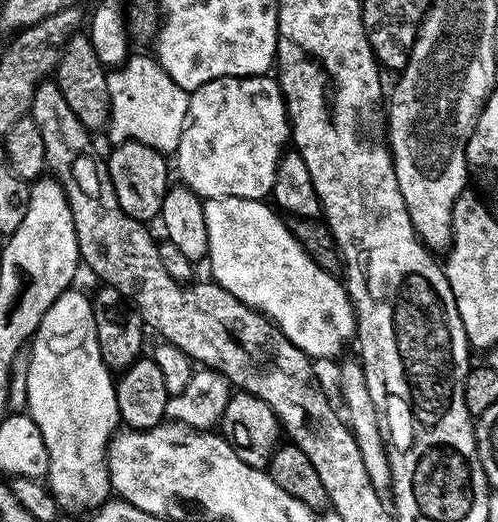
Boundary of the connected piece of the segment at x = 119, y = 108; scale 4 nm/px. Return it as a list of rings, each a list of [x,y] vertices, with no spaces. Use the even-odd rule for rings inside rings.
[[[128,56],[108,76],[107,86],[111,96],[111,129],[112,142],[140,141],[164,155],[174,154],[187,123],[189,93],[183,90],[162,69],[154,56]]]

